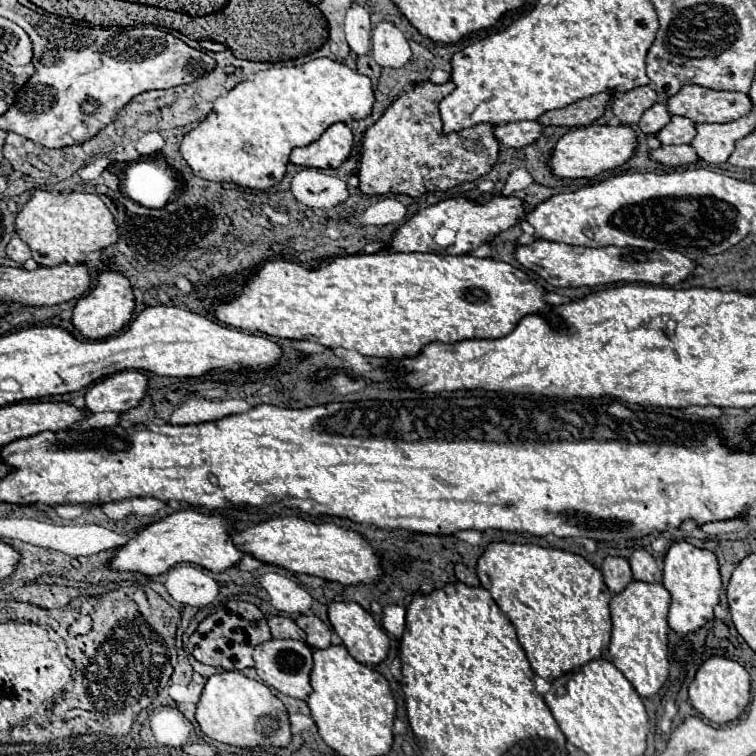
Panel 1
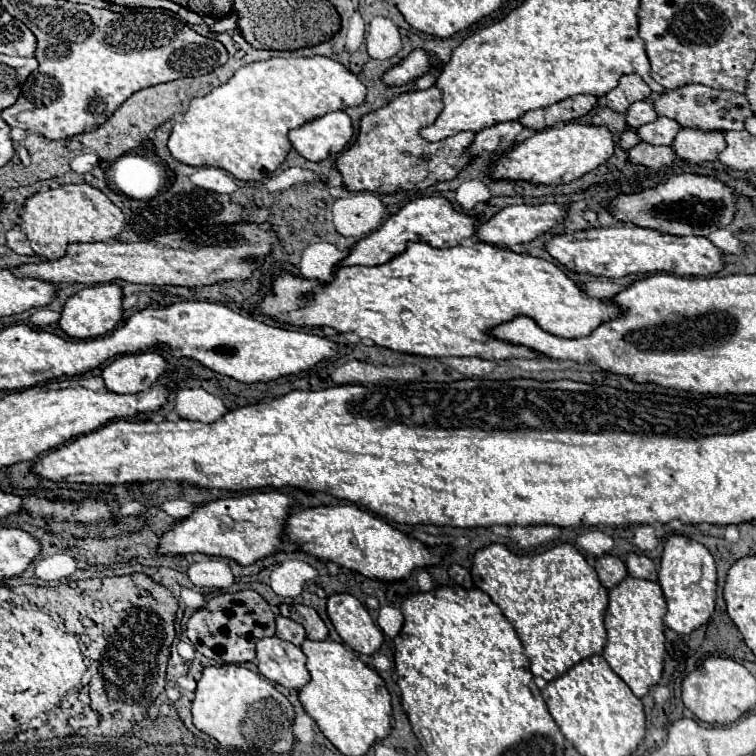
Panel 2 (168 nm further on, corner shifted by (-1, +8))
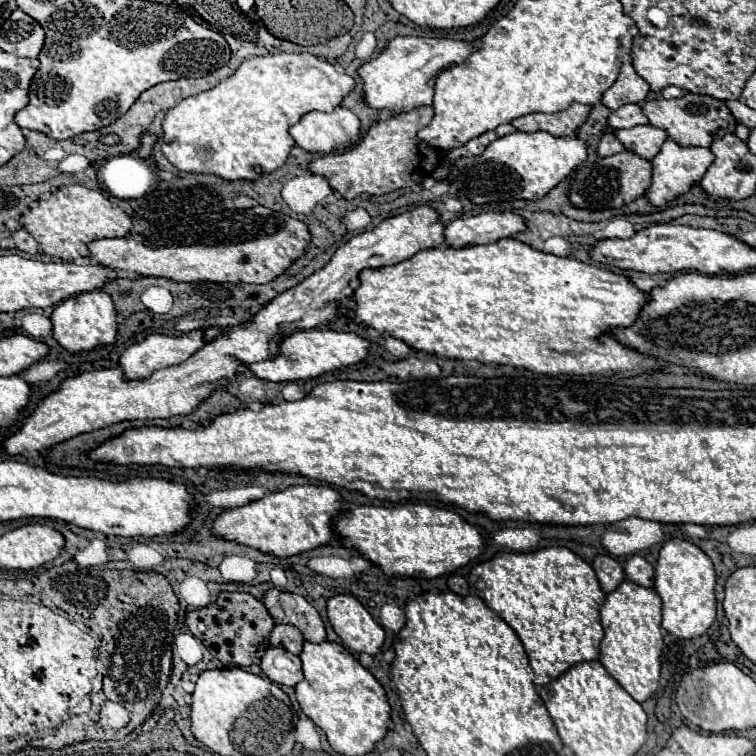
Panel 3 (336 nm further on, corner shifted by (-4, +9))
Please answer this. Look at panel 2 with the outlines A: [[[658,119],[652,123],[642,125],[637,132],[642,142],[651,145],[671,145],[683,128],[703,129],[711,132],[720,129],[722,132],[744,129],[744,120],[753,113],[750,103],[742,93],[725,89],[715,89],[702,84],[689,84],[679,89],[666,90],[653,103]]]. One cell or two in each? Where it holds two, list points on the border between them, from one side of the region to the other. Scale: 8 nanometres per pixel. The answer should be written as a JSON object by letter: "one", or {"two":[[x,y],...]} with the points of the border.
{"A":{"two":[[659,116],[668,116],[674,119],[682,128]]}}

